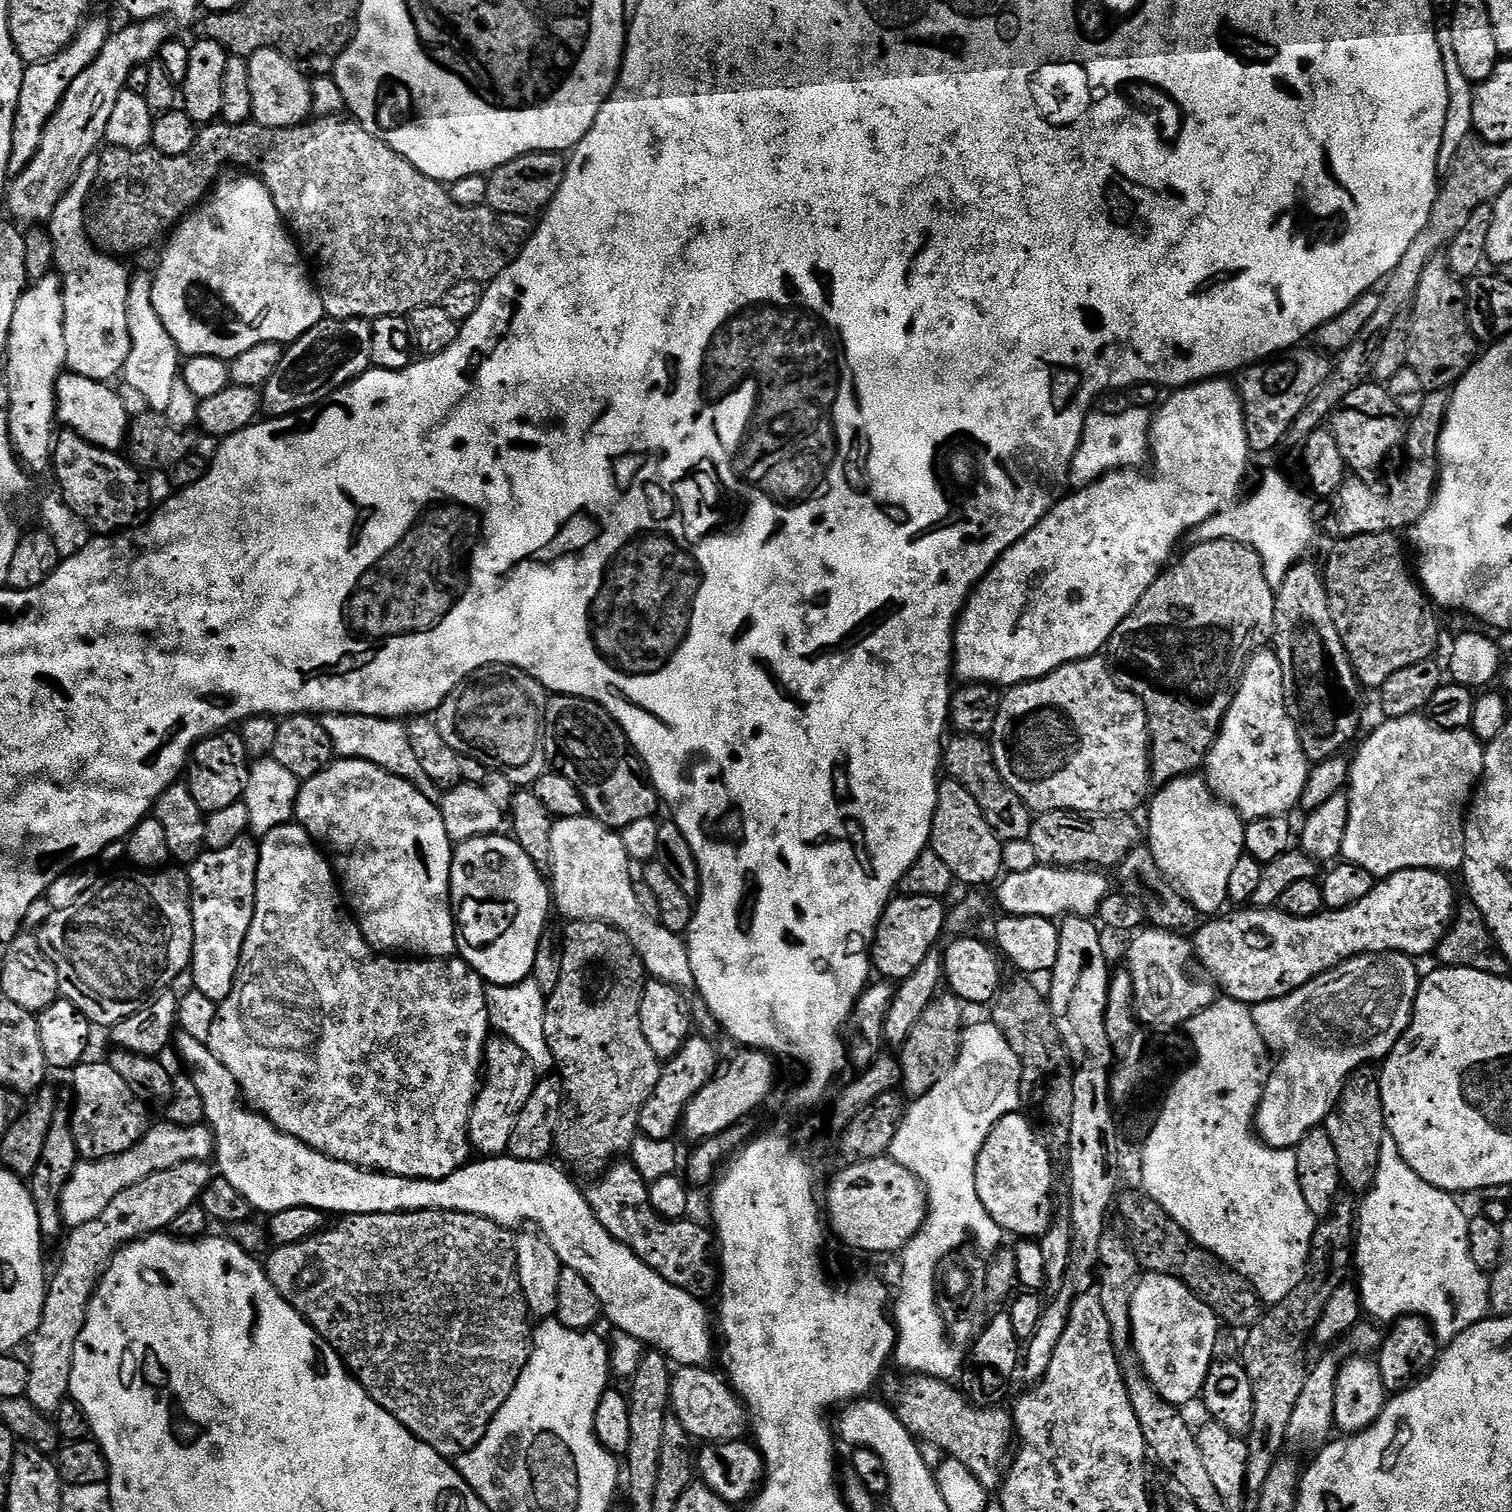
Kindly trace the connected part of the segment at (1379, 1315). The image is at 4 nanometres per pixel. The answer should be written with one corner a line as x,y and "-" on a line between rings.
1382,1138
1380,1167
1372,1179
1372,1187
1363,1193
1358,1204
1358,1223
1354,1237
1354,1272
1360,1275
1358,1291
1363,1311
1373,1321
1395,1322
1401,1316
1421,1316
1432,1327
1437,1341
1447,1342
1458,1338
1470,1326
1489,1319
1489,1277
1470,1258
1468,1241
1469,1213
1460,1209
1460,1204
1451,1192
1430,1186
1400,1157
1394,1138

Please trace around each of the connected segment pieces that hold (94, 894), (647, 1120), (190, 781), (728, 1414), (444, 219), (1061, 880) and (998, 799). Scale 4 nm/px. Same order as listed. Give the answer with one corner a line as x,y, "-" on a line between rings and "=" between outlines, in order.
169,870
127,871
122,873
121,876
112,876
109,880
104,880
104,878
97,879
96,884
90,886
90,890
86,890
86,894
82,894
82,898
78,898
78,902
74,902
74,906
66,906
66,910
58,910
57,912
49,911
47,913
48,917
44,920
44,925
41,926
40,932
38,931
42,954
46,954
46,958
52,963
54,970
58,974
60,996
63,999
74,1002
74,1006
78,1006
80,1013
96,1026
99,1026
99,1024
111,1026
122,1018
134,1014
145,1002
151,1000
153,996
172,986
172,983
183,972
185,975
189,971
192,962
194,922
192,921
192,897
190,895
187,875
183,871
168,872
=
693,1034
678,1050
678,1054
667,1061
660,1069
660,1081
652,1096
646,1098
646,1106
640,1111
639,1131
654,1140
675,1137
681,1127
684,1111
689,1102
710,1081
715,1080
721,1067
720,1056
716,1053
713,1041
703,1034
=
225,730
207,736
192,750
186,765
186,783
194,802
205,814
241,803
247,788
250,757
239,731
=
683,1366
675,1369
672,1377
672,1399
670,1401
671,1415
676,1417
676,1421
687,1430
697,1441
719,1442
721,1440
738,1440
745,1435
744,1431
749,1431
750,1416
746,1411
741,1399
732,1390
731,1384
723,1375
715,1376
712,1372
707,1372
707,1367
685,1368
=
340,114
320,116
311,122
305,122
294,128
261,128
248,122
243,124
213,122
203,125
197,131
194,146
190,146
190,150
186,150
186,154
178,154
177,156
167,156
151,147
142,148
138,152
132,152
128,148
105,147
99,153
101,168
98,170
94,199
90,204
88,236
101,252
109,254
136,252
139,248
148,248
160,235
163,237
165,234
171,233
193,208
197,208
204,203
208,193
213,191
214,185
221,179
220,168
228,168
233,164
234,167
240,168
236,170
247,170
249,173
255,174
264,183
266,190
270,190
270,198
274,198
274,206
278,210
278,214
290,229
300,251
308,256
309,254
312,255
310,264
314,269
315,286
321,296
325,317
334,320
359,318
371,322
383,316
407,316
408,313
418,310
422,306
439,304
446,294
446,290
450,290
450,286
458,286
458,282
478,282
487,285
489,282
496,280
498,274
502,274
502,270
506,270
515,262
516,256
524,249
524,244
530,235
529,217
502,214
487,206
479,208
458,206
458,202
454,202
451,191
441,181
424,176
422,170
418,170
413,164
406,162
406,158
402,158
394,150
390,150
390,146
386,146
386,142
374,138
374,134
370,134
354,118
343,120
344,118
=
1038,866
1026,874
1007,873
995,889
1000,912
1009,916
1041,916
1050,921
1065,916
1095,917
1102,902
1109,896
1110,887
1103,871
1087,867
1062,868
=
956,734
953,737
953,740
950,741
951,739
949,739
942,748
943,771
951,779
958,781
962,786
966,786
966,790
970,790
970,794
974,797
974,802
978,802
986,822
990,822
990,830
994,830
994,834
1001,842
1005,840
1026,840
1032,829
1034,813
1032,809
1026,806
1026,802
1022,802
1022,798
1018,798
1018,794
1014,794
1014,790
1010,790
1010,786
1006,786
1002,774
994,762
991,743
983,736

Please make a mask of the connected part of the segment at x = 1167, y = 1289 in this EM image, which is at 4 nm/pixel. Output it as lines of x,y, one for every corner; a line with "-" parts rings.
1149,1272
1139,1277
1132,1295
1130,1306
1130,1322
1132,1323
1132,1348
1140,1361
1139,1367
1148,1376
1148,1381
1166,1398
1166,1402
1177,1406
1185,1406
1192,1399
1199,1397
1204,1390
1206,1374
1214,1363
1214,1340
1218,1337
1222,1325
1216,1319
1214,1310
1206,1306
1178,1278
1163,1276
1157,1272

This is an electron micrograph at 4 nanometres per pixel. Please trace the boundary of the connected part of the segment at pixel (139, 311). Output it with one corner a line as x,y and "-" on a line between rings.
151,275
131,277
126,298
126,326
130,326
130,354
124,363
123,383
136,387
146,397
151,411
164,413
174,382
182,372
182,353
176,349
174,338
166,334
158,310
154,310

